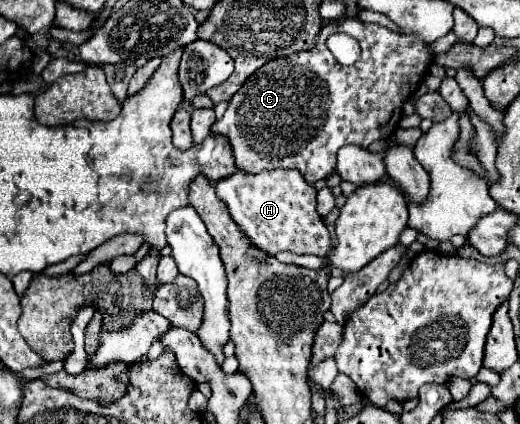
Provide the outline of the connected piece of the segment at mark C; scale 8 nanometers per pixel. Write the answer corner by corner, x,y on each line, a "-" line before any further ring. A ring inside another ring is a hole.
348,18
348,22
344,20
338,26
326,24
314,50
298,52
288,58
274,58
256,70
256,74
252,74
252,78
248,78
248,82
232,96
224,118
214,122
212,132
224,134
232,140
238,168
250,170
252,174
270,168
296,168
304,174
308,184
314,184
316,180
328,178
334,172
336,152
342,146
356,144
360,148
368,148
372,142
386,140
396,132
402,120
402,104
416,92
424,72
430,68
430,58
432,54
428,46
416,42
416,38
390,32
378,24
366,24
356,18
-
338,32
358,40
362,56
356,64
342,66
328,50
326,40

